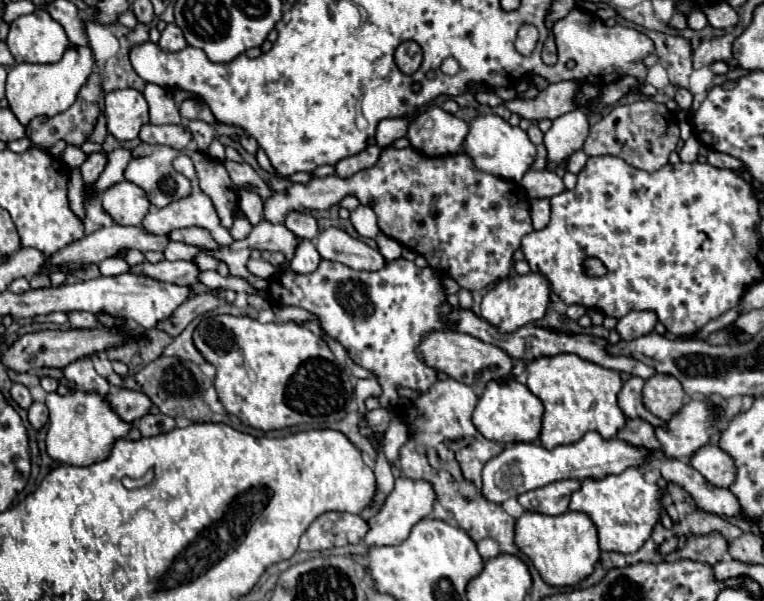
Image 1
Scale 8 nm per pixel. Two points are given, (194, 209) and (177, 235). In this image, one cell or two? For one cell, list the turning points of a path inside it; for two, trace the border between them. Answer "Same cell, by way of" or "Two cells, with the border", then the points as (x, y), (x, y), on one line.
Two cells, with the border (167, 235), (176, 229), (193, 226), (203, 227), (211, 232), (220, 246)

